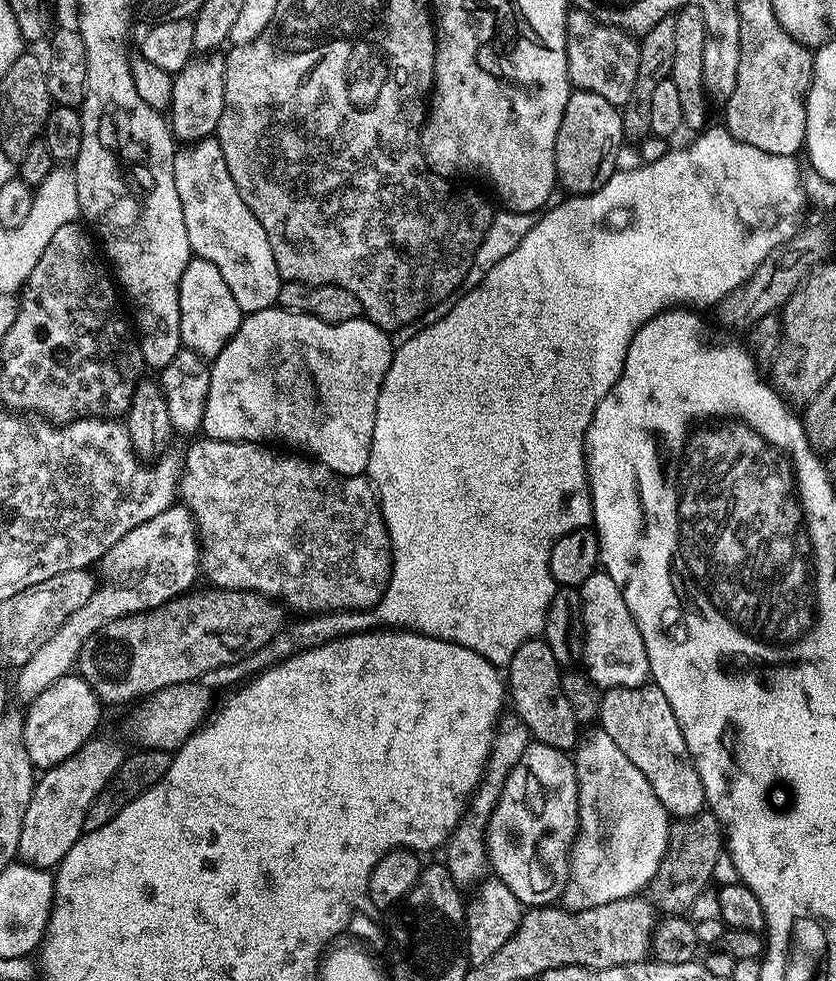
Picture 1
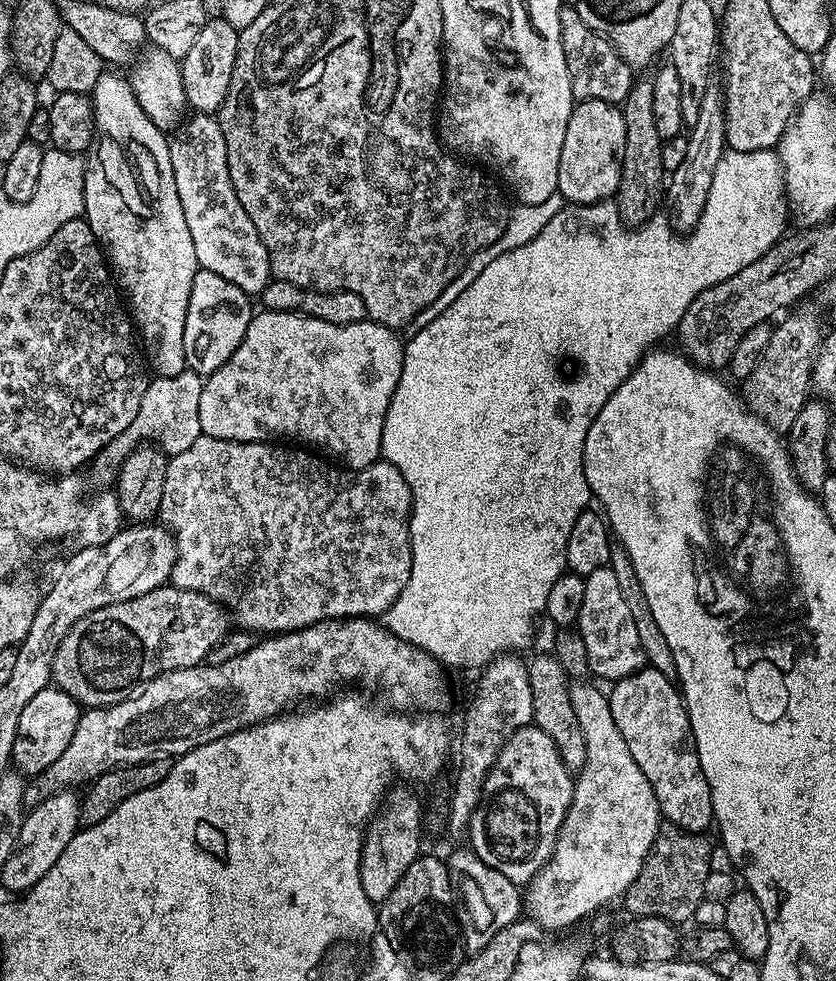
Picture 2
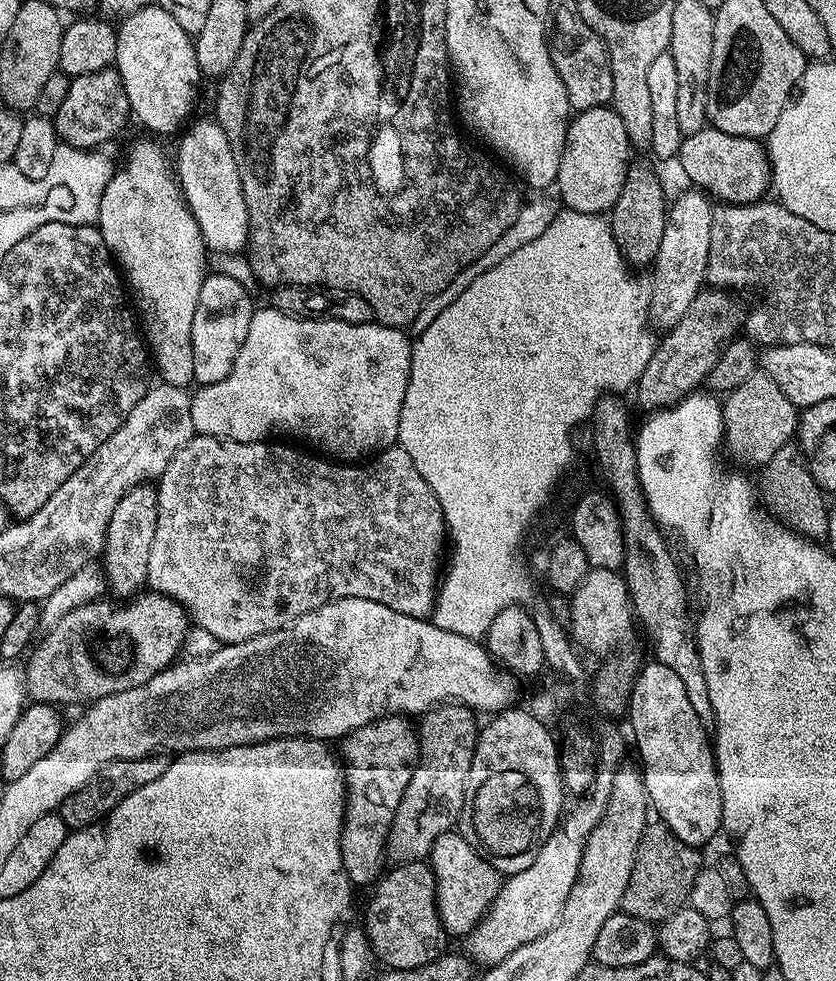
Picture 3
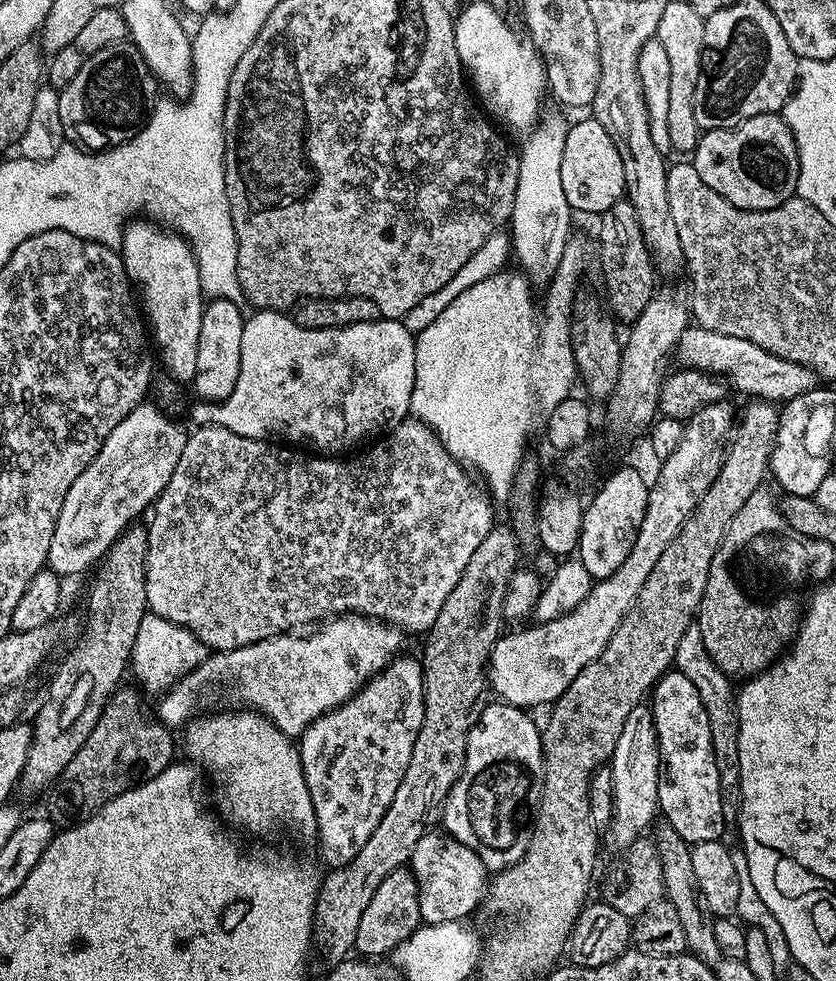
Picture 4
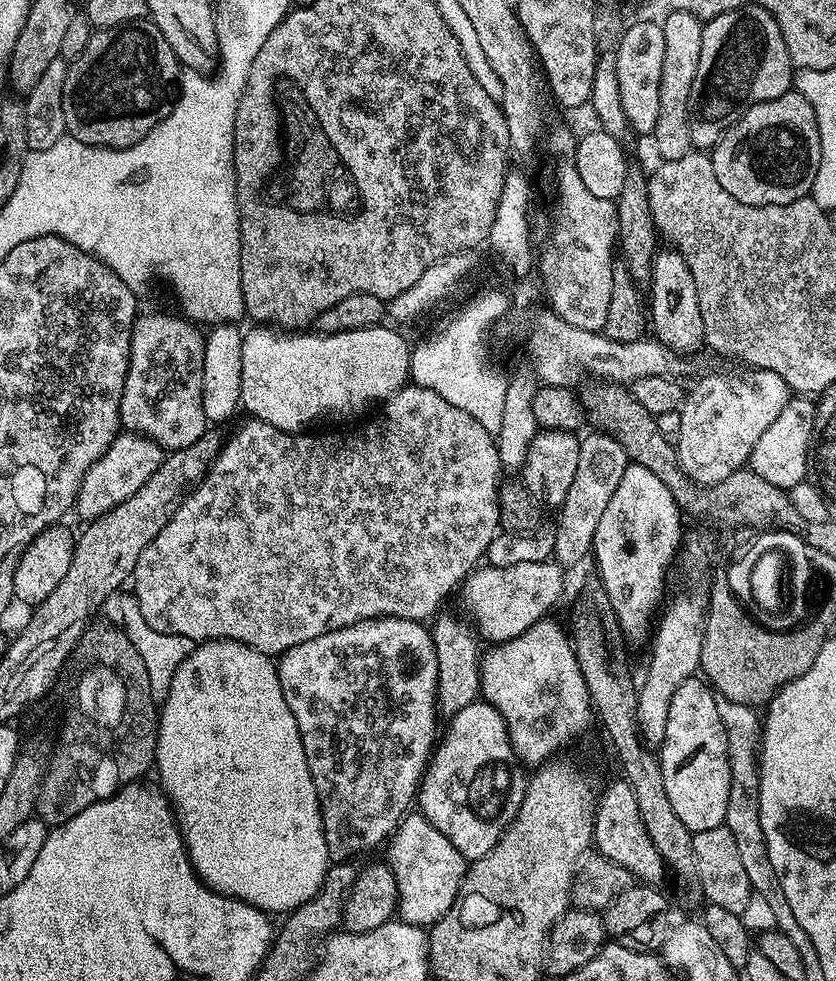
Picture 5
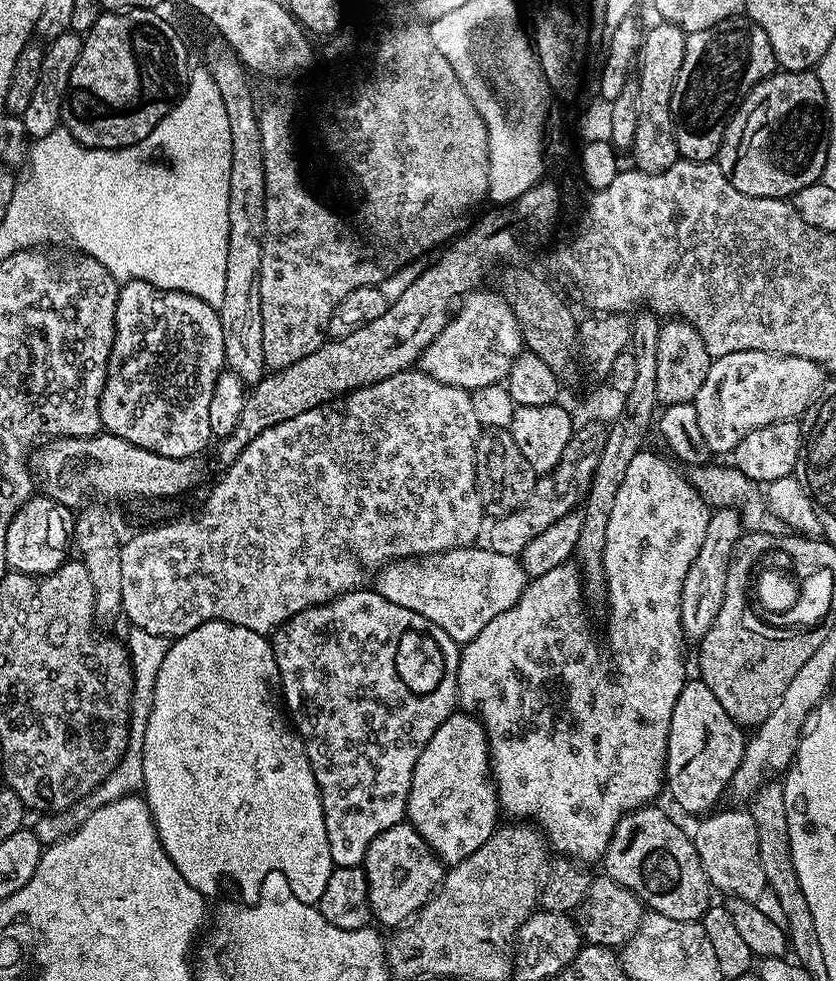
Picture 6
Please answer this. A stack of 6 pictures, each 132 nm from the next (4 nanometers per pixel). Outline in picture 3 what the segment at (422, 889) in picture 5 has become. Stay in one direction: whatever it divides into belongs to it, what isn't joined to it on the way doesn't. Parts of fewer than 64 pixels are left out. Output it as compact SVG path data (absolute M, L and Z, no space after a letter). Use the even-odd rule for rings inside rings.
M456 830L442 834L442 838L434 842L430 863L436 879L436 905L444 931L452 938L467 937L500 893L501 873L496 872L486 858L479 856L474 846L470 846L470 842Z

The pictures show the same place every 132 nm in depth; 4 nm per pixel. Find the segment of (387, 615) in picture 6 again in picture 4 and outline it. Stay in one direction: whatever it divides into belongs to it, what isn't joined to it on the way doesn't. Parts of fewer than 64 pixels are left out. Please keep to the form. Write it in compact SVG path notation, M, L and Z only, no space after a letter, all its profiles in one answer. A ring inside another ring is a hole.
M401 654L395 660L391 660L384 667L383 672L376 673L355 696L351 696L342 706L338 706L332 712L322 714L310 726L306 726L306 730L298 738L298 747L300 750L300 761L302 762L302 770L306 778L306 786L310 790L310 798L312 805L316 811L316 832L320 836L320 856L328 863L329 869L342 868L350 862L350 858L354 858L354 854L358 854L358 850L362 850L362 846L366 846L366 838L370 838L370 834L374 834L374 826L378 826L378 822L382 822L382 814L386 814L386 810L390 806L390 802L394 802L394 793L398 790L398 782L402 782L402 774L406 774L406 766L410 766L410 754L414 754L414 742L418 738L418 730L422 730L422 718L424 717L424 666L419 659L416 660L407 654Z

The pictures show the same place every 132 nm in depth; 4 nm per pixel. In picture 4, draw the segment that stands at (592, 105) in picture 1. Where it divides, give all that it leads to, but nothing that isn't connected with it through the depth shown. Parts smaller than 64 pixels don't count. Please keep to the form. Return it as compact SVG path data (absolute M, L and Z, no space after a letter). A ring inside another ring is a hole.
M585 118L568 129L566 147L562 150L562 191L576 214L599 214L625 199L622 157L618 155L618 146L614 146L614 138L602 130L597 120Z

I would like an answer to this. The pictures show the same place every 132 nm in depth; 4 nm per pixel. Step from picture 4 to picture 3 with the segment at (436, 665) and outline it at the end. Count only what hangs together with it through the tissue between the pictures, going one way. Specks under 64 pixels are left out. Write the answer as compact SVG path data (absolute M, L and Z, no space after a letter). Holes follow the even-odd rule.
M455 702L440 704L419 717L420 757L416 759L410 786L406 786L406 794L402 796L388 835L386 856L393 865L427 861L432 855L434 842L457 827L476 749L476 720L477 713Z

